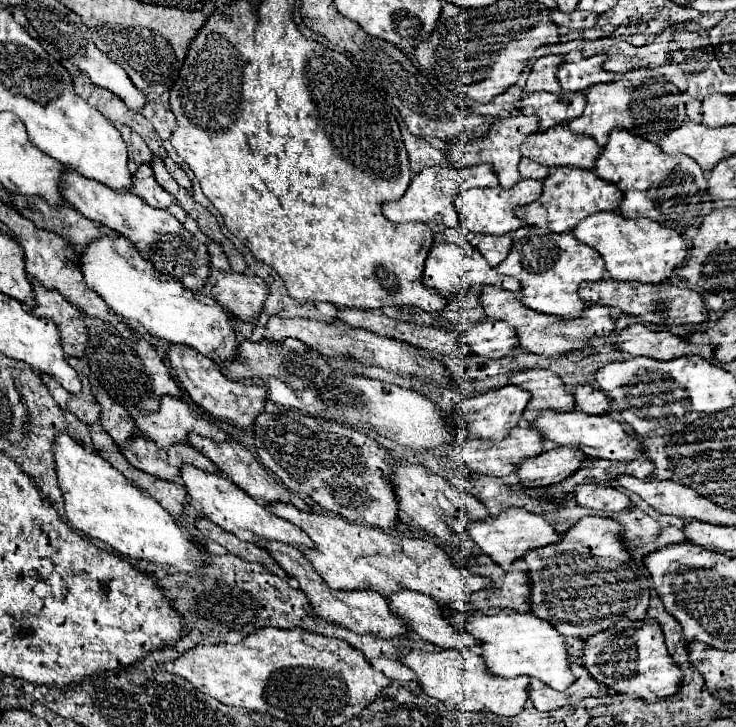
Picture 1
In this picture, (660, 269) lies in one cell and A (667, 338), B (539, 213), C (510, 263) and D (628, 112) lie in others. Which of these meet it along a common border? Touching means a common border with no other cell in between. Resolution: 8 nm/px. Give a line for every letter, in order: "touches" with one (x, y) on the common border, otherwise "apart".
A: apart
B: touches (594, 213)
C: touches (593, 249)
D: apart

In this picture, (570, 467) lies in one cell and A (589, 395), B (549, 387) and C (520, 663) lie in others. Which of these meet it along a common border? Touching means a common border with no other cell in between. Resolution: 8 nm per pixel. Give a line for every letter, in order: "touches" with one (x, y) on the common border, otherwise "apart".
A: apart
B: apart
C: apart

